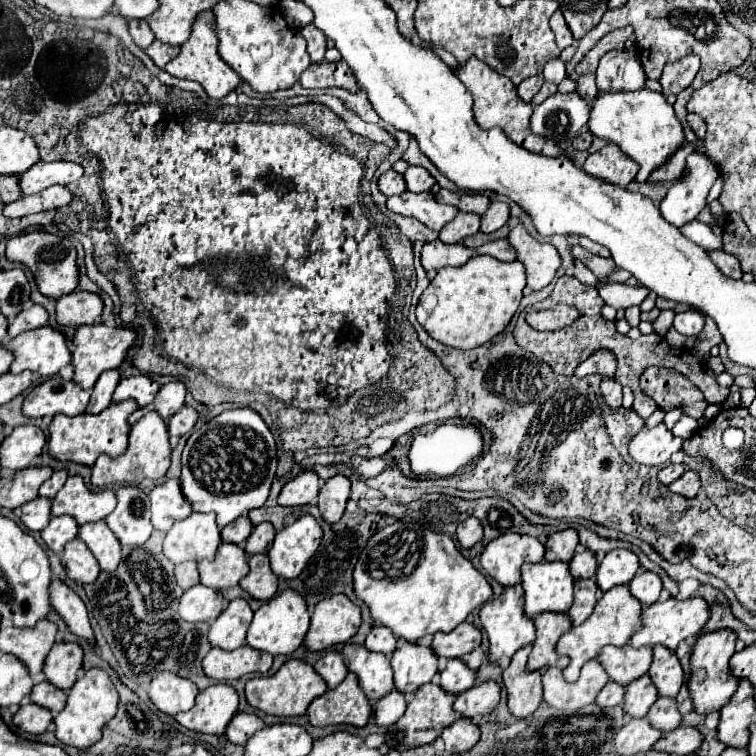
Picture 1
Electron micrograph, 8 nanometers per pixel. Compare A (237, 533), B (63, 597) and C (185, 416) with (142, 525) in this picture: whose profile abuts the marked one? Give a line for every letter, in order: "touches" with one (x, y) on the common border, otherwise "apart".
A: apart
B: apart
C: apart

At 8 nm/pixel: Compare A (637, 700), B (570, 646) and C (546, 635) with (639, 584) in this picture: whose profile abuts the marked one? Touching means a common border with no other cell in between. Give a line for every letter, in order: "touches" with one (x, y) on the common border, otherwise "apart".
A: apart
B: touches (634, 596)
C: apart

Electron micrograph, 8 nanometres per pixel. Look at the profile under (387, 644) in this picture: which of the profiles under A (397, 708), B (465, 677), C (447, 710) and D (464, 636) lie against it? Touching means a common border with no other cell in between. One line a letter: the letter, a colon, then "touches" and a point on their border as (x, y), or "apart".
A: apart
B: apart
C: apart
D: apart

